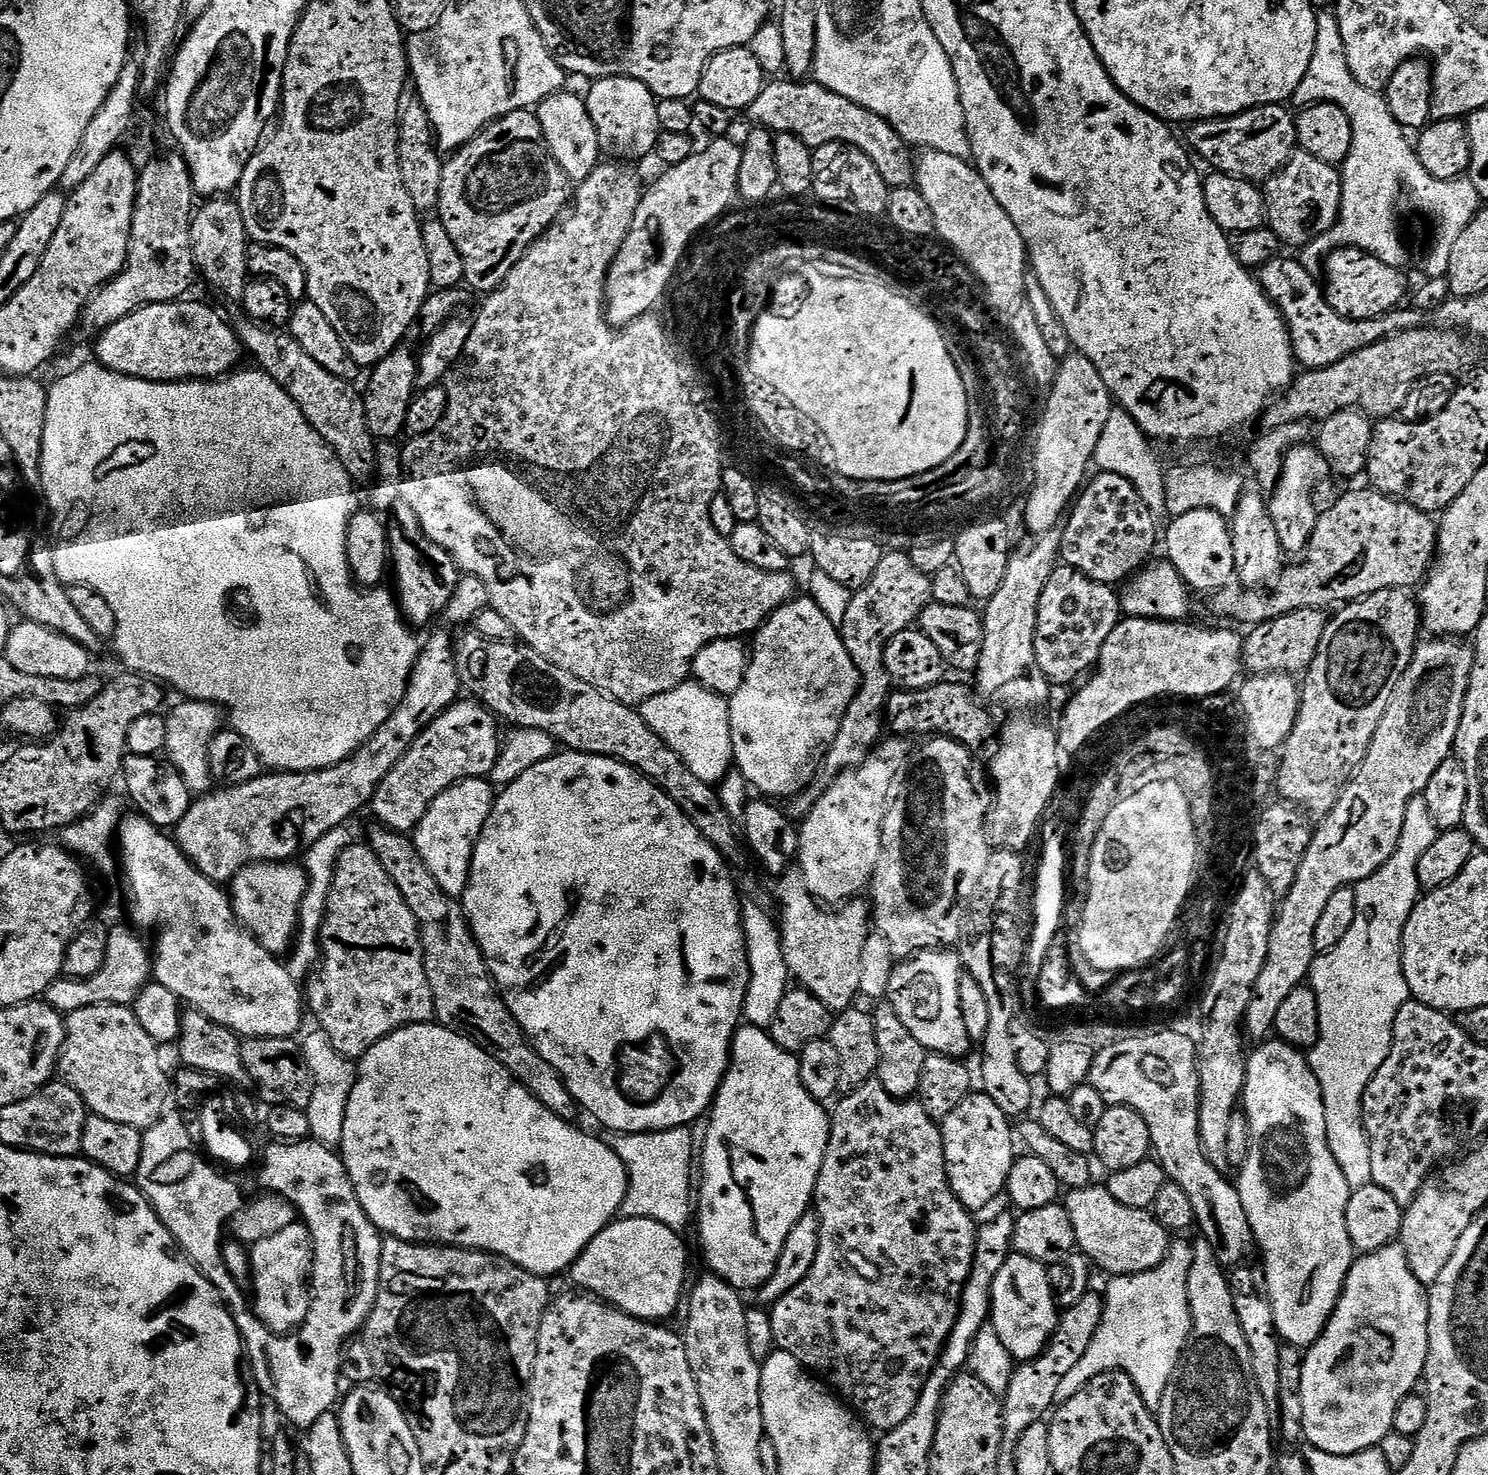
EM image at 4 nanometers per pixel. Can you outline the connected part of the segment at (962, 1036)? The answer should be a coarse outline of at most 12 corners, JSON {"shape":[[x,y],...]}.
{"shape":[[959,955],[897,963],[887,1003],[930,1054],[967,1057]]}

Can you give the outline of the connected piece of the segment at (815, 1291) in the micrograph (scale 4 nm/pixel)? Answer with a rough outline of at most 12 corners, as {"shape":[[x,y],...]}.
{"shape":[[837,1099],[774,1342],[869,1429],[918,1406],[978,1224],[941,1125]]}

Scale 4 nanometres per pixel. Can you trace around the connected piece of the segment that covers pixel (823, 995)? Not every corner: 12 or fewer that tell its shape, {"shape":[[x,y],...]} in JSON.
{"shape":[[779,877],[788,975],[839,1014],[860,996],[870,904]]}

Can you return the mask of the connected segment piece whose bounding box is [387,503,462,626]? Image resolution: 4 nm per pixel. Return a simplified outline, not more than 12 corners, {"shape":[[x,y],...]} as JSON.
{"shape":[[409,504],[387,526],[394,595],[409,625],[447,609],[462,573],[424,553]]}

